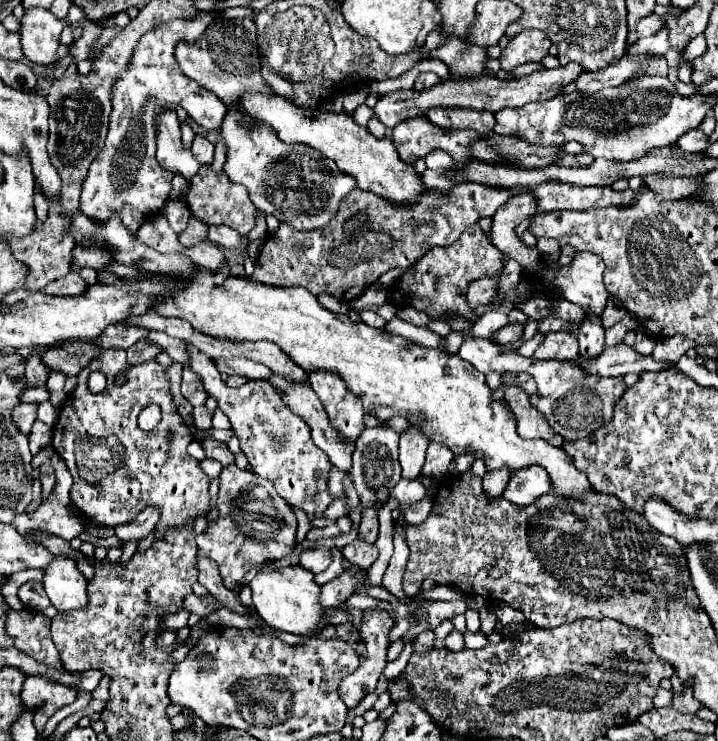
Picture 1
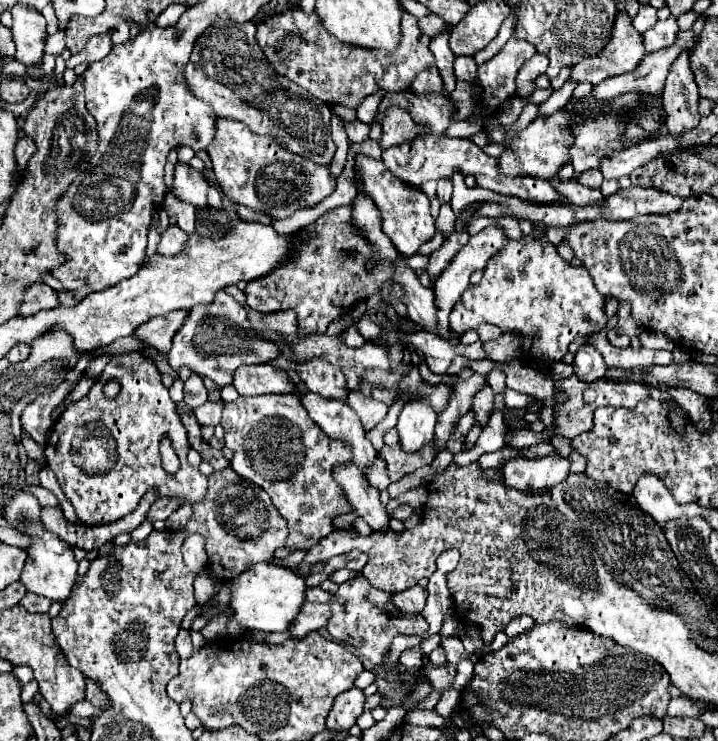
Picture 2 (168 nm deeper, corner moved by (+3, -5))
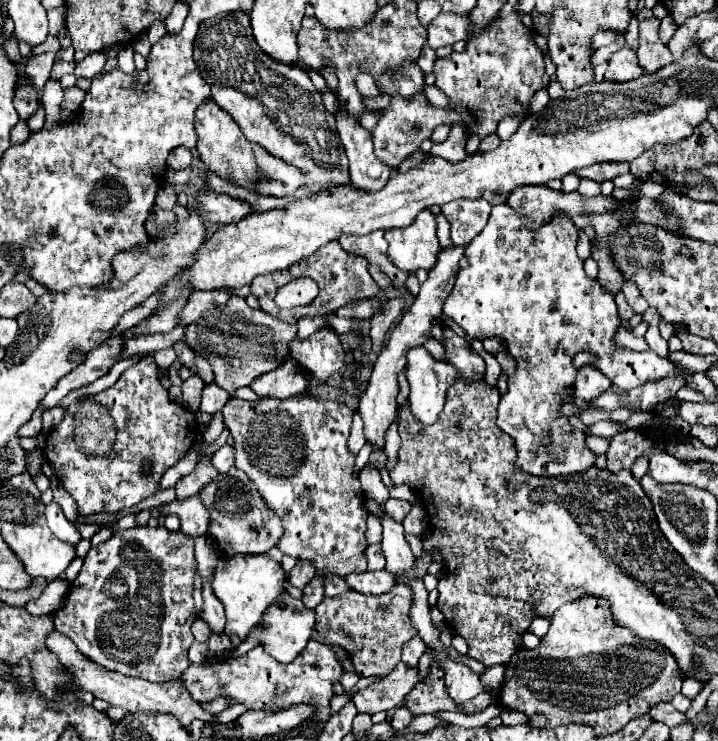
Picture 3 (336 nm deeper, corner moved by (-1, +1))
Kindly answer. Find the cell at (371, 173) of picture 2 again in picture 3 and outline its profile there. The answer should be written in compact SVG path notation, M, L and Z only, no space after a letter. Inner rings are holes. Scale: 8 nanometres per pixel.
M422 210L412 226L392 228L384 232L390 248L388 256L404 272L416 272L418 268L430 270L436 264L440 244L436 238L436 218L430 210Z

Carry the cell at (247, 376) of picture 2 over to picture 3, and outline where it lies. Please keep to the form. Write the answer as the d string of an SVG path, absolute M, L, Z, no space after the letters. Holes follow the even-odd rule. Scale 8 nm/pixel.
M286 360L276 370L260 374L252 380L250 388L258 396L276 396L276 398L290 398L296 394L304 394L308 388L310 376L300 370L294 362Z

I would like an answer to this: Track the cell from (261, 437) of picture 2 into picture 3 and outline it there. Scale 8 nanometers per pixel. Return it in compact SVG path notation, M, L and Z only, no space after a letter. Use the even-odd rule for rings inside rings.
M300 394L300 396L292 396L286 400L280 398L258 398L254 402L248 400L238 400L238 398L230 398L222 410L224 414L224 424L228 426L232 438L234 438L234 454L236 454L236 468L244 470L252 482L256 484L256 488L260 490L262 498L268 502L268 506L282 518L284 522L284 536L278 542L278 548L288 554L294 556L298 560L312 560L316 564L316 572L324 572L324 574L338 574L338 576L346 576L352 570L366 570L366 558L364 558L364 548L366 548L366 518L368 518L368 510L364 508L364 494L362 494L362 486L360 486L360 478L356 472L356 454L350 452L348 448L348 436L350 436L350 426L352 426L352 410L342 404L342 402L322 402L316 400L308 394Z

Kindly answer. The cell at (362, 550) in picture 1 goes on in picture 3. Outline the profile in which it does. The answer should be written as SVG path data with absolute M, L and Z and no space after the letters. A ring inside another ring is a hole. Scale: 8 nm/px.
M400 583L380 596L344 592L334 598L324 598L316 606L316 630L326 644L344 646L352 654L354 668L360 676L390 674L400 662L402 646L418 634L410 620L412 598L412 590Z

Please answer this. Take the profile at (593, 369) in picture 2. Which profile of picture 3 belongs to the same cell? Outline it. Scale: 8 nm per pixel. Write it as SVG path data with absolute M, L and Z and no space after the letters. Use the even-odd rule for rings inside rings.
M586 364L586 366L578 368L576 384L574 384L574 388L576 388L576 406L586 410L588 408L588 398L596 398L598 394L608 390L610 386L612 386L612 382L596 366Z

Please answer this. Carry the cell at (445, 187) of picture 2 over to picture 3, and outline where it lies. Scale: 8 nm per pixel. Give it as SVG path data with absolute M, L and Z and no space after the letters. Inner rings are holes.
M484 198L459 199L448 202L442 206L444 216L452 224L452 244L454 246L466 246L480 234L480 230L486 226L490 218L492 206Z

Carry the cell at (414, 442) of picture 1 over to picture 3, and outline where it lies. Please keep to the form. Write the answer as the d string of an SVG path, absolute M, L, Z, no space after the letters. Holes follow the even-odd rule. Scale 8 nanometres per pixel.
M412 348L408 352L408 382L410 382L408 404L410 404L412 416L420 424L432 426L438 420L438 414L442 412L444 402L446 402L446 390L458 380L458 376L460 372L452 364L434 360L426 348Z

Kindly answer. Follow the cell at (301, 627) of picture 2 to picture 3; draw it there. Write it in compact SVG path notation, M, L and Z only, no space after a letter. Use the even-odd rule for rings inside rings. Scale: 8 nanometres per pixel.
M282 594L280 602L272 606L268 618L264 618L260 624L266 628L260 640L264 650L278 662L288 664L300 654L300 650L304 650L306 642L310 640L316 624L316 612L306 608L302 600Z

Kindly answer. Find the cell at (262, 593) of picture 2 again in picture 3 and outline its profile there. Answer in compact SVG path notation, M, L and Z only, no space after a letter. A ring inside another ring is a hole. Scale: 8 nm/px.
M258 554L258 556L240 556L240 558L224 558L220 556L216 576L214 576L214 594L222 600L226 608L226 634L230 636L232 644L238 646L248 632L264 618L266 610L278 600L280 594L286 592L286 582L288 574L282 570L282 564L272 560L268 554Z

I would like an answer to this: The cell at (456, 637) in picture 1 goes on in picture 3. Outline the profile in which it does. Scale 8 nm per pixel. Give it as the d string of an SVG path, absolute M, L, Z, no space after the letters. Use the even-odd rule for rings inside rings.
M438 662L430 664L430 672L412 688L412 694L406 698L406 706L414 714L430 714L430 712L462 712L460 704L454 702L444 688L444 670Z

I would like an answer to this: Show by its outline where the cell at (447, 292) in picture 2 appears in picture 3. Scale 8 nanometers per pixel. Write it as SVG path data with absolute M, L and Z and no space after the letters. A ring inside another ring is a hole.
M454 246L454 248L448 248L448 250L442 250L440 252L436 266L428 274L428 280L420 286L418 296L412 300L410 308L402 314L400 322L390 330L388 342L380 350L378 360L374 362L374 370L372 370L368 388L360 396L360 406L358 406L358 412L360 412L362 420L364 420L366 440L372 442L374 448L382 448L384 446L386 428L394 420L394 412L398 408L398 404L396 404L396 396L398 396L398 374L404 370L408 350L414 348L414 346L422 346L428 338L432 338L432 324L434 322L440 324L442 328L446 328L446 324L442 322L442 306L444 306L444 300L448 298L448 294L452 292L452 286L456 282L456 274L460 270L458 262L460 262L460 258L464 258L464 250L466 250L466 246Z

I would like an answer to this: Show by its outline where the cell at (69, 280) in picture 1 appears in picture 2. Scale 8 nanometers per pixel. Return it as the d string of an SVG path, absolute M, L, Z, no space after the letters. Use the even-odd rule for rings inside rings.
M36 282L28 288L28 292L24 292L24 304L20 304L18 316L34 316L40 310L52 310L58 304L60 302L58 302L56 292L50 286Z

